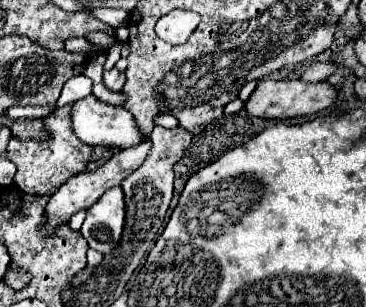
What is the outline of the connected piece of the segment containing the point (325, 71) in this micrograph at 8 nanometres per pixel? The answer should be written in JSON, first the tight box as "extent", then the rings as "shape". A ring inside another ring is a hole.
{"extent":[303,62,337,82],"shape":[[[313,62],[305,72],[303,72],[303,80],[305,82],[319,82],[319,80],[327,80],[331,74],[337,72],[337,64],[333,62]]]}

